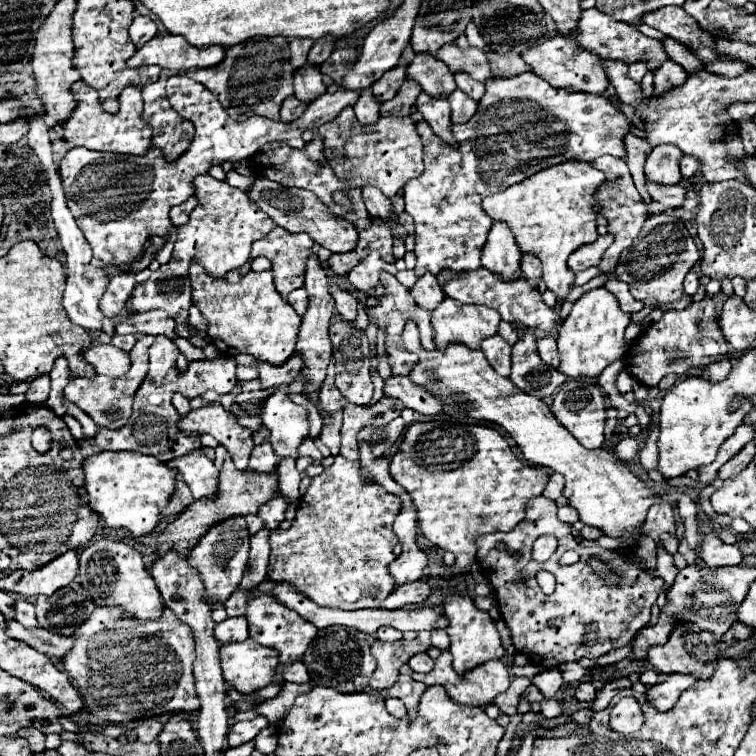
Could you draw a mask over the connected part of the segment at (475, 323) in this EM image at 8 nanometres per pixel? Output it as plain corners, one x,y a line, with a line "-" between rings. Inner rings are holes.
449,296
437,310
433,310
431,318
435,342
441,350
449,344
465,344
471,350
477,350
481,348
481,340
497,334
499,322
501,318
497,310
475,304
459,304

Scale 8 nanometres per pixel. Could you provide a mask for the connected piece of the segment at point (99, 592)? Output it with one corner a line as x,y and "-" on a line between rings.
109,538
89,544
79,558
79,582
97,606
119,606
127,616
141,620
157,620
163,614
165,604
161,602
161,594
153,576
147,572
141,554
133,546

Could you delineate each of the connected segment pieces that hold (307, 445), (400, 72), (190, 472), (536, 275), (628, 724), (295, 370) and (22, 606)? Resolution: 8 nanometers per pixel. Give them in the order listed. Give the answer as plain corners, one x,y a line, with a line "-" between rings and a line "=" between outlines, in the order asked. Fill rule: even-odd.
307,438
307,440
301,444
299,454
301,454
301,456
311,456
311,458
315,458
317,462
323,458
323,454
317,450
317,446
315,446
315,442
313,442
311,438
=
405,66
393,68
393,70
389,70
389,74
383,74
383,78
379,78
377,84
371,86
375,100
377,100
377,102
387,102
387,100
391,100
391,98
397,94
397,90
401,88
401,84
405,82
405,76
407,76
=
195,450
193,454
187,454
185,458
167,462
167,466
181,472
181,476
183,476
185,484
189,486
189,490
193,492
195,500
217,496
219,470
215,468
213,460
209,460
201,450
=
523,254
521,272
525,274
525,278
531,282
531,286
535,290
541,288
541,262
539,262
539,258
533,258
531,254
=
621,698
611,710
611,728
621,734
633,734
641,728
643,714
635,698
=
293,354
293,358
289,358
289,362
285,362
285,366
265,366
265,364
253,362
253,358
249,358
249,356
237,356
235,360
237,360
237,364
255,366
259,370
261,388
277,388
281,384
291,384
301,370
299,354
=
19,600
15,604
15,620
21,622
23,626
27,626
27,628
39,626
37,618
35,618
35,606
31,602
27,602
27,600

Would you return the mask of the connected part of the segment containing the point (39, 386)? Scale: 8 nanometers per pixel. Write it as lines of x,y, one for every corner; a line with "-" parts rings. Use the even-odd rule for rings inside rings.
45,376
45,378
37,378
37,382
31,382
29,390
25,392
25,402
45,406
45,404
47,404
47,398
49,398
49,390
51,390
49,376

